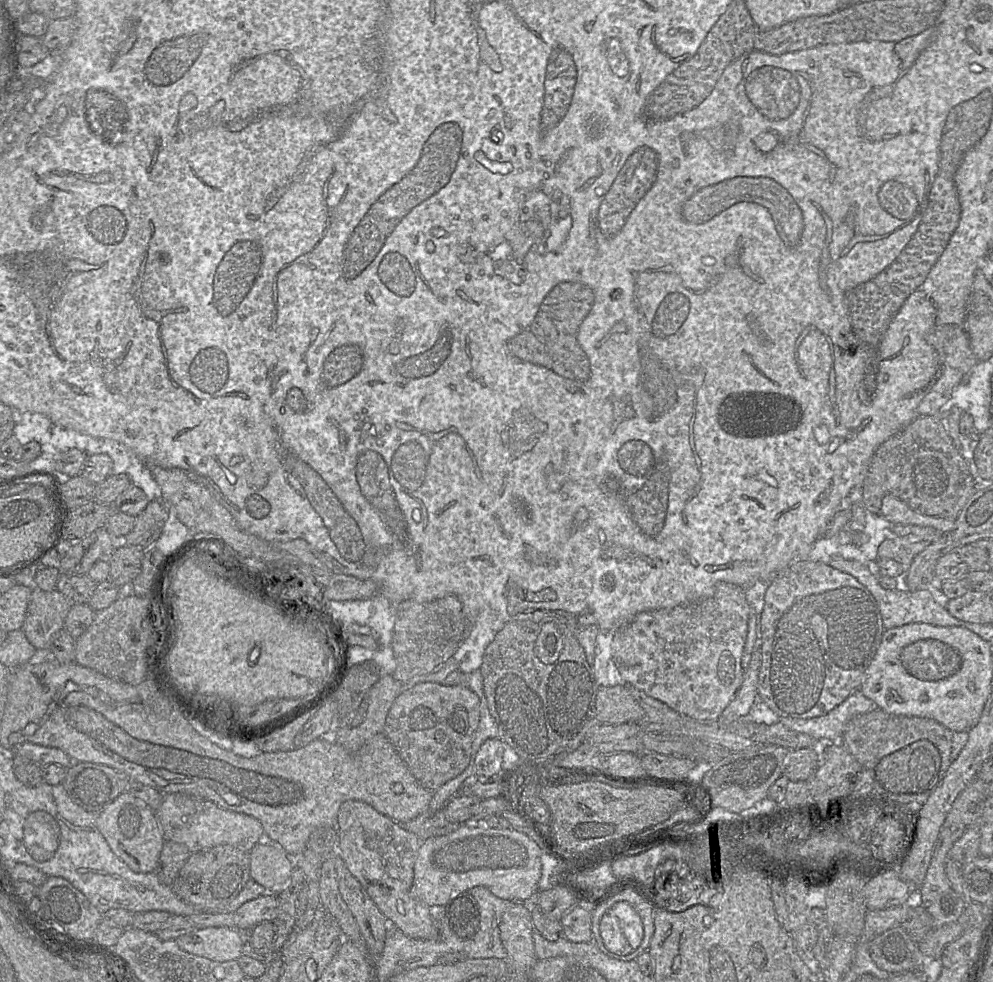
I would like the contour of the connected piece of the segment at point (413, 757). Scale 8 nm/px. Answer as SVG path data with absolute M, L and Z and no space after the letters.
M422 682L395 699L386 718L384 734L416 780L435 792L468 766L479 716L479 698L469 688Z

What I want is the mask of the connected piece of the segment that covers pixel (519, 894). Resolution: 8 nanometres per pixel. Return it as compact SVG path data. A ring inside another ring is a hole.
M461 824L451 833L422 840L414 864L412 896L428 907L445 906L451 898L470 889L483 886L496 897L520 902L536 896L541 879L542 849L527 835L510 829L479 827L484 825Z

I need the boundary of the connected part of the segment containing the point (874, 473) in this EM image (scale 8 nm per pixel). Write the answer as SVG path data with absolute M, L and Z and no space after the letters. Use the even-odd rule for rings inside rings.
M918 416L876 449L862 492L865 508L874 514L880 513L883 498L892 495L920 514L954 520L976 490L970 463L955 446L942 420Z

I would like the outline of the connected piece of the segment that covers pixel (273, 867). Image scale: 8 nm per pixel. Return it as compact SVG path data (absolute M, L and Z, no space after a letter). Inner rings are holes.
M263 833L249 853L250 878L274 895L279 895L289 886L294 860L280 844Z

